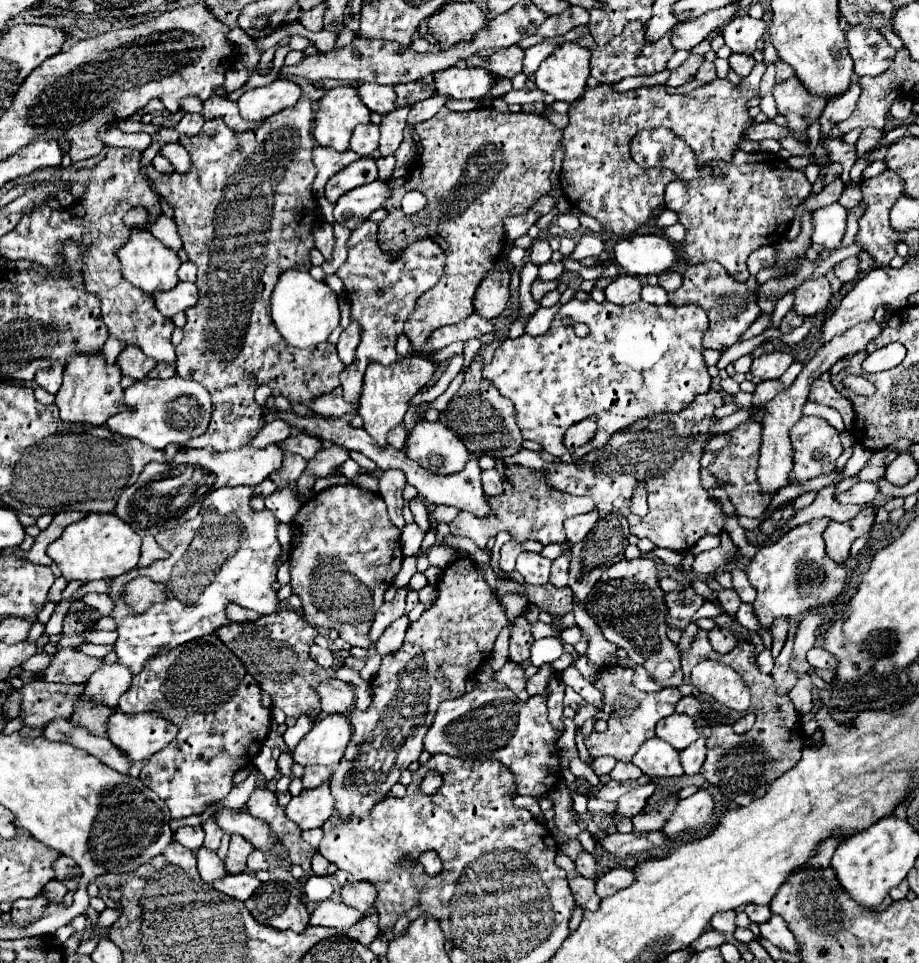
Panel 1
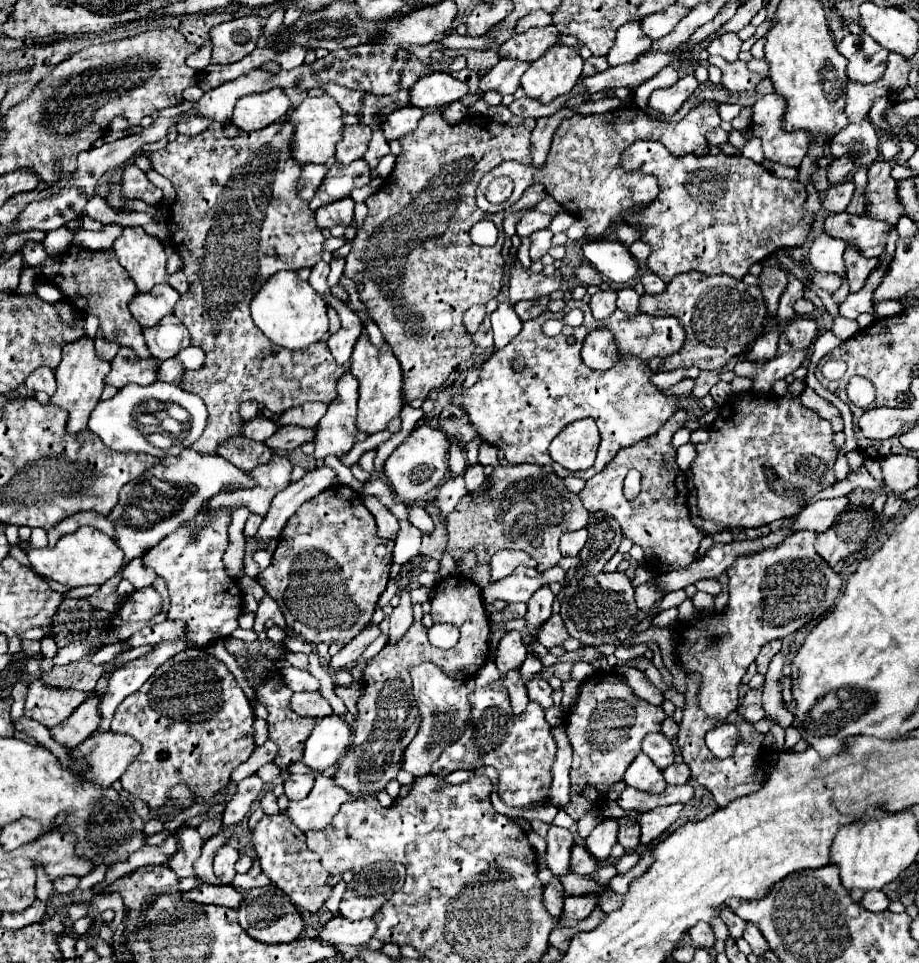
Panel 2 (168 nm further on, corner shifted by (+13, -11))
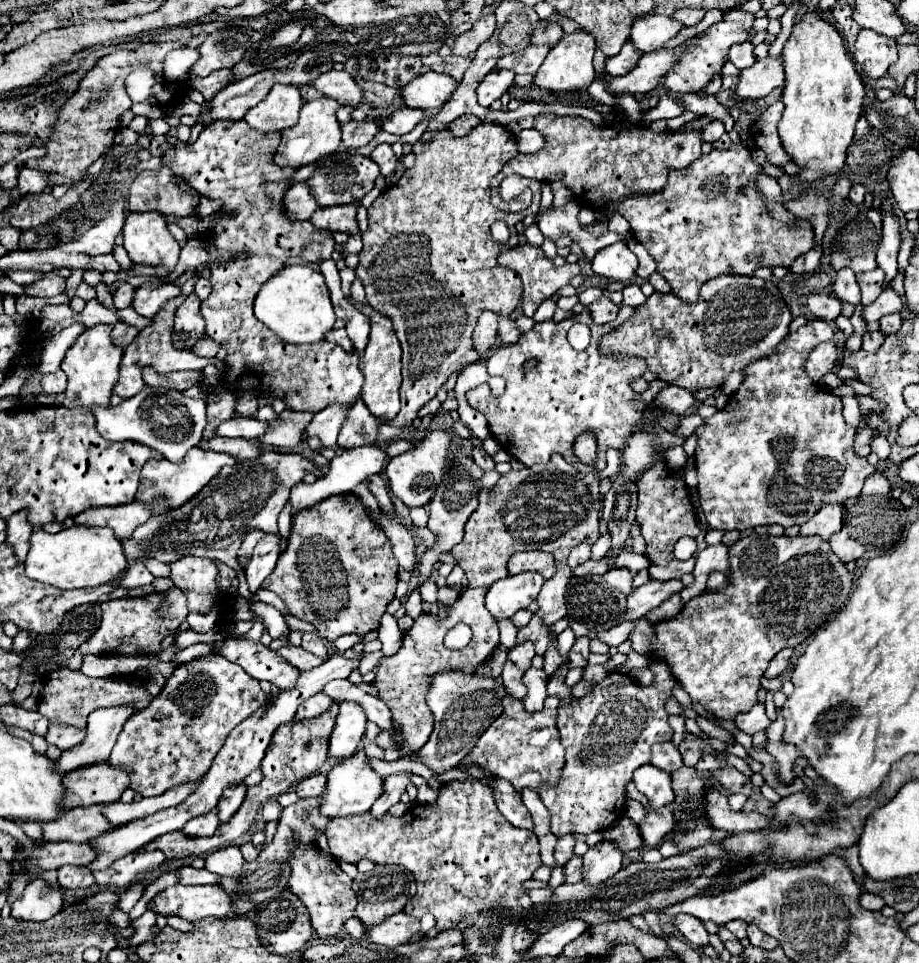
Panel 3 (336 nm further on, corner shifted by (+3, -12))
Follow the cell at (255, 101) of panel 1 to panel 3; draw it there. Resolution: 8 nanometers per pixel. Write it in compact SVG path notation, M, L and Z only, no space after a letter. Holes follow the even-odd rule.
M277 84L271 88L269 96L261 100L255 108L247 110L245 120L255 130L285 130L297 124L303 98L297 86Z

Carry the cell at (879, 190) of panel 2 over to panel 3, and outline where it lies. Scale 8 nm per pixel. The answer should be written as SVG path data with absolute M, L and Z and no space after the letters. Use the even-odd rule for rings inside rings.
M885 212L883 214L883 238L881 238L881 246L877 252L877 266L885 272L885 282L883 282L883 290L891 284L891 280L897 274L897 252L899 252L899 220L893 212Z

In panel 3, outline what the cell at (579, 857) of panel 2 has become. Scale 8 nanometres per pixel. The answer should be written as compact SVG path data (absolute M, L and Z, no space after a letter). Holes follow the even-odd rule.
M573 856L565 866L563 866L563 874L565 874L565 884L575 884L575 882L581 882L583 876L581 876L581 866L583 866L583 860Z

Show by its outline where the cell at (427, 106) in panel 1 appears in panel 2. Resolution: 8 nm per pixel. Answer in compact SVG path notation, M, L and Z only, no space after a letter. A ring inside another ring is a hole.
M411 105L401 107L401 111L393 111L393 115L389 115L389 119L385 119L385 123L381 125L385 139L393 141L409 131L415 131L421 117L423 117L423 111L419 107L411 107Z

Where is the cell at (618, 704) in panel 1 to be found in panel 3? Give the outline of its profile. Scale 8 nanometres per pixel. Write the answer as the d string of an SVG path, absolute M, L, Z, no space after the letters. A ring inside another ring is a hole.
M653 660L650 669L655 674L651 686L639 686L625 674L611 672L607 674L591 694L585 698L571 698L559 706L557 730L561 736L561 744L565 746L565 764L563 776L555 788L539 788L539 798L551 812L551 832L559 838L565 834L591 834L597 830L605 830L613 822L617 822L625 814L625 786L631 782L633 772L651 762L651 746L655 742L667 742L674 734L665 712L665 700L675 686L675 678L669 672L669 666L661 660Z

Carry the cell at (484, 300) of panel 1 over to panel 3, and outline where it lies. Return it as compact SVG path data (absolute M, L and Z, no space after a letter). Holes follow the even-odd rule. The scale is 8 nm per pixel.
M483 312L479 316L479 322L473 332L473 342L475 342L475 350L479 354L491 350L497 344L497 314Z

